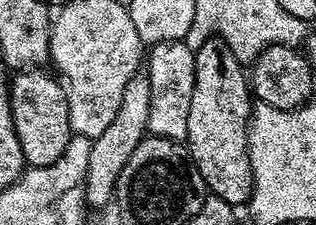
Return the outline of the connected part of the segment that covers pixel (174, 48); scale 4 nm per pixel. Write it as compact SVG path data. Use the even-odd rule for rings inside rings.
M181 40L150 45L145 56L145 73L149 78L148 133L170 140L186 141L189 130L189 102L193 102L195 49Z

